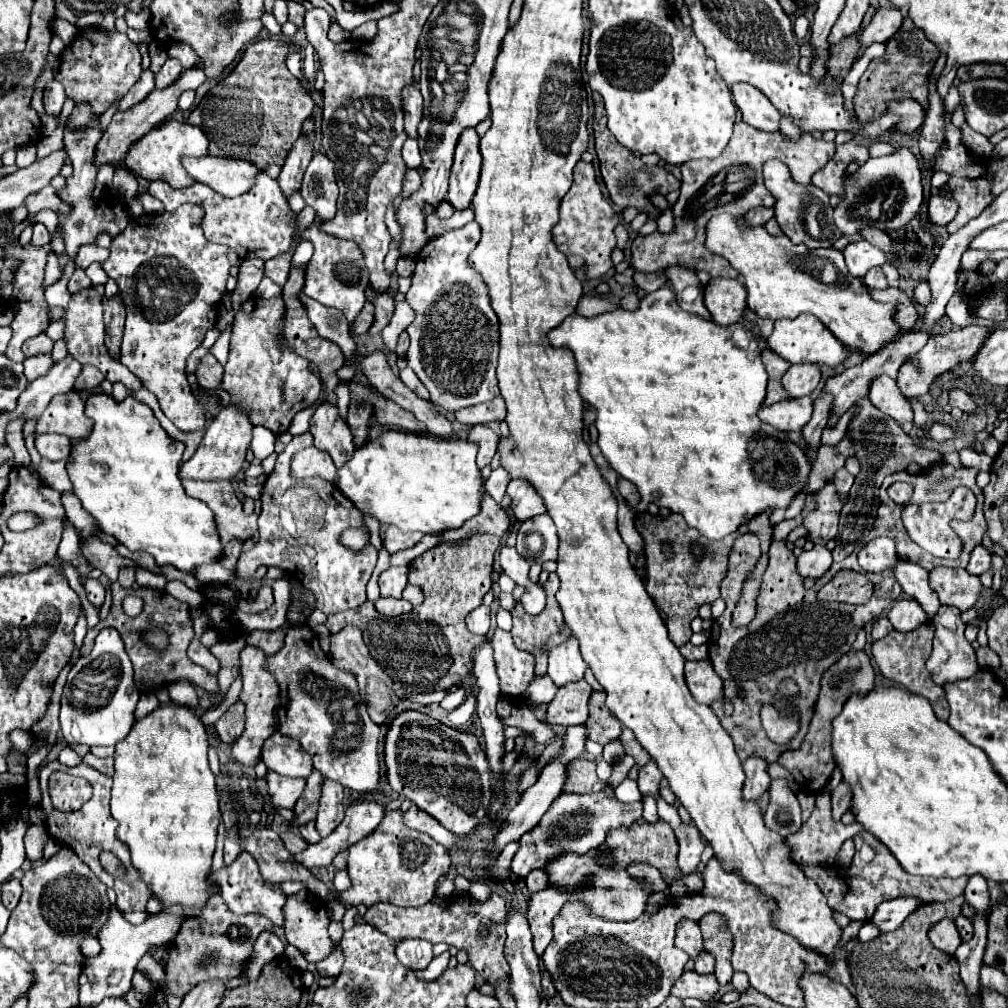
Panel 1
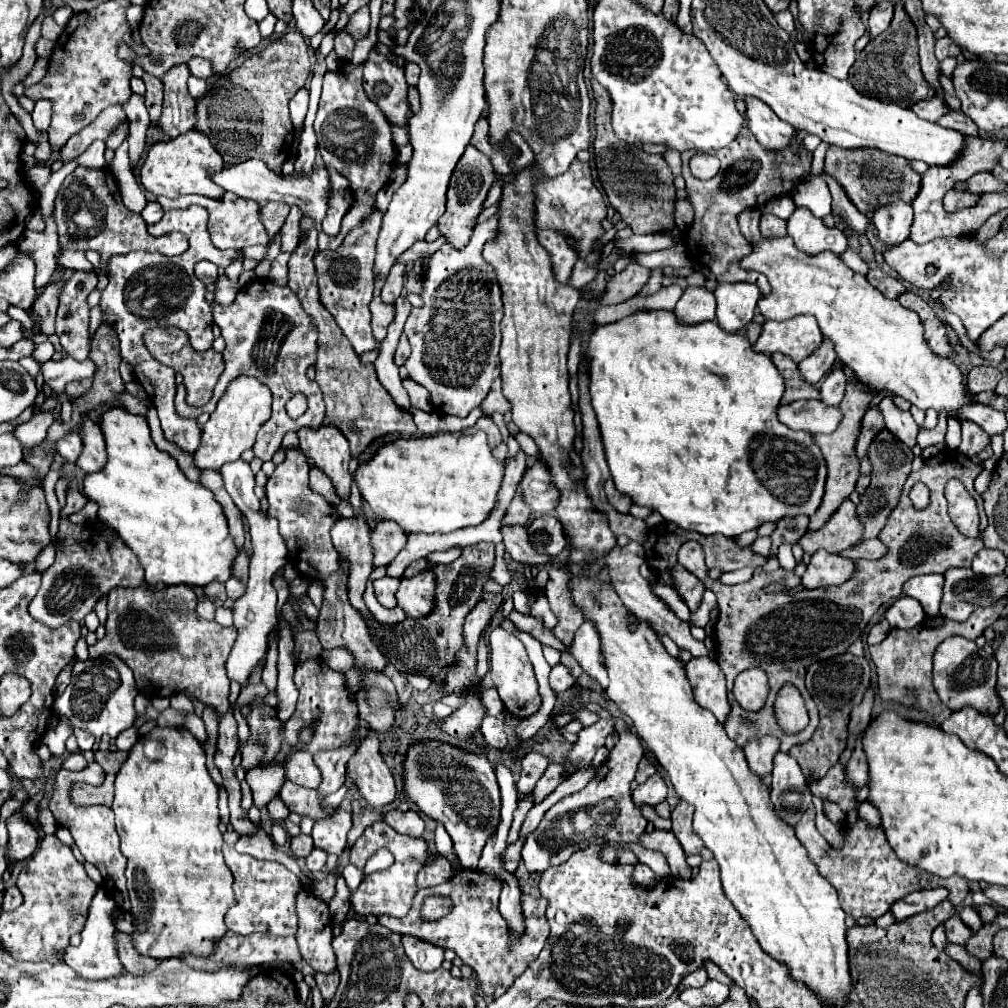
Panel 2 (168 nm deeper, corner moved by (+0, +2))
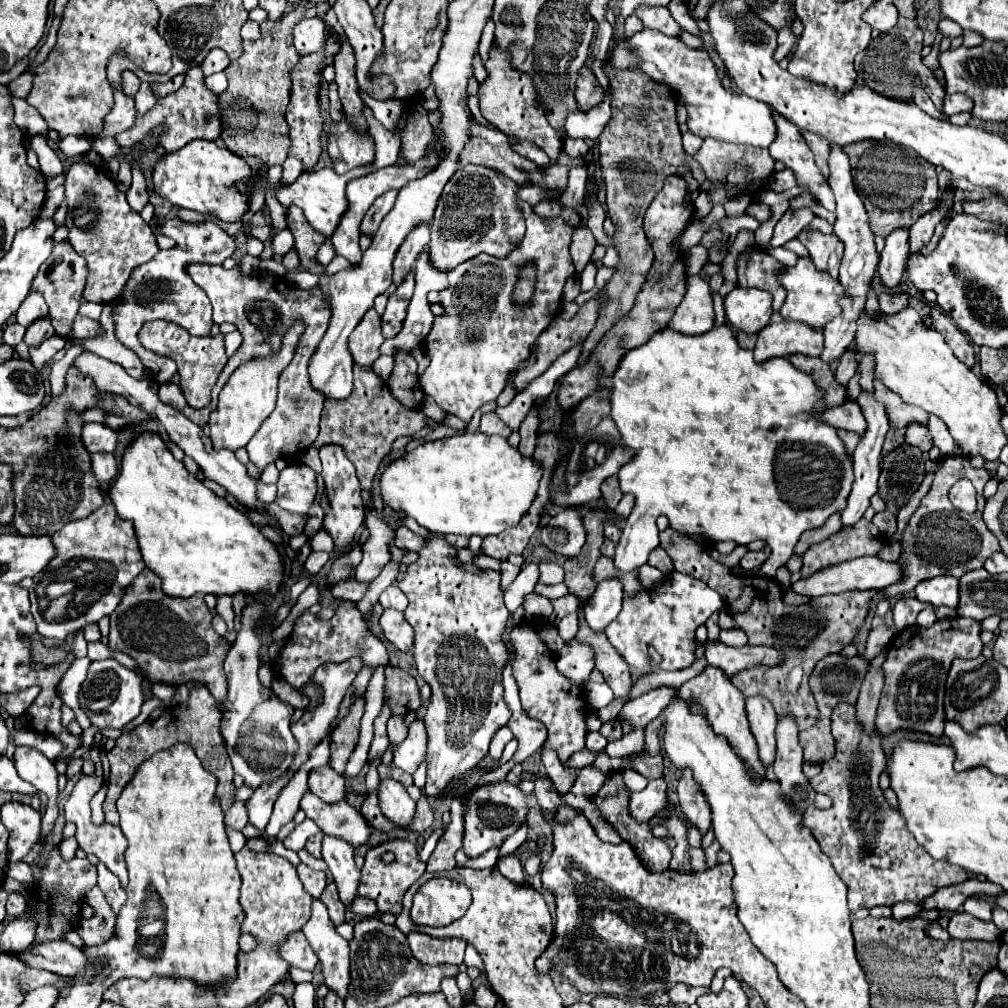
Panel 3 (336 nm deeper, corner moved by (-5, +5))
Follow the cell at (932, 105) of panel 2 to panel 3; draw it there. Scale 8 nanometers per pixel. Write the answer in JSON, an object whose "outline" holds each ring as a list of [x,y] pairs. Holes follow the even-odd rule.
{"outline":[[[946,94],[944,98],[944,114],[952,116],[958,112],[970,112],[972,110],[972,100],[964,94]]]}

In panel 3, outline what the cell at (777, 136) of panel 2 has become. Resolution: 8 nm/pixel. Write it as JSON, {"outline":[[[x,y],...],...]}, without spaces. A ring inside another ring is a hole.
{"outline":[[[772,110],[774,122],[776,122],[776,138],[768,146],[770,156],[774,160],[784,162],[790,170],[794,170],[800,186],[810,186],[810,194],[820,200],[820,204],[834,212],[834,194],[830,192],[828,182],[822,178],[820,170],[814,164],[814,154],[810,152],[808,144],[802,138],[802,132],[796,124],[790,124],[784,116],[778,116]]]}

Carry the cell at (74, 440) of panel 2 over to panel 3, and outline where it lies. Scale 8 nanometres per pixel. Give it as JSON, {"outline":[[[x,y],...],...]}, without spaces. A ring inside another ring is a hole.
{"outline":[[[90,422],[82,426],[82,442],[90,454],[92,452],[114,452],[116,432],[104,424]]]}

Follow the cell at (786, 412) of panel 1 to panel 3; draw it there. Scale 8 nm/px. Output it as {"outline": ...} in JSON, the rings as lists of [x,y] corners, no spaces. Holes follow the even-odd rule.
{"outline":[[[846,400],[846,404],[840,404],[838,408],[826,408],[824,412],[814,412],[814,418],[818,422],[830,424],[832,428],[844,428],[858,434],[864,434],[866,430],[866,420],[856,400]]]}

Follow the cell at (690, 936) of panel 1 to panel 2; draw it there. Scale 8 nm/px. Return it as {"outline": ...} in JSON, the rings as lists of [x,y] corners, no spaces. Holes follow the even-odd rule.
{"outline":[[[707,961],[703,967],[705,967],[705,971],[707,971],[709,979],[721,981],[721,983],[725,983],[725,985],[729,985],[729,983],[733,985],[733,981],[731,981],[731,979],[729,979],[729,977],[727,977],[727,975],[725,975],[725,973],[723,973],[723,971],[717,967],[717,965],[713,965],[713,963],[709,963],[709,961]]]}

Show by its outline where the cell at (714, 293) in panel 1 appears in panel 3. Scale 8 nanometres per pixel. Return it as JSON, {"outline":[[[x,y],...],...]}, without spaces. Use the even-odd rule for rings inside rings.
{"outline":[[[736,286],[730,294],[726,294],[724,310],[734,330],[754,334],[770,322],[772,294],[758,288]]]}

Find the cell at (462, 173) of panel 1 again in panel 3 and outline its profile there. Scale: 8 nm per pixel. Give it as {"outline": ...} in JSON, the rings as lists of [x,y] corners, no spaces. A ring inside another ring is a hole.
{"outline":[[[476,164],[458,168],[442,192],[432,222],[432,240],[428,250],[434,266],[448,270],[480,252],[504,258],[514,250],[526,230],[524,218],[516,210],[516,188],[518,186],[512,180],[506,180],[502,172],[494,172],[492,168]]]}

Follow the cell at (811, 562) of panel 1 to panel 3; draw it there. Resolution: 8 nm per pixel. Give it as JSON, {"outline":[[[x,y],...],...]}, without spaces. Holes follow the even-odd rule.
{"outline":[[[860,556],[858,560],[846,560],[842,564],[832,564],[830,568],[822,568],[822,572],[814,572],[814,576],[800,578],[792,584],[792,590],[804,596],[824,596],[824,594],[842,594],[848,590],[880,590],[894,582],[898,582],[902,570],[896,562],[884,562],[876,556]]]}

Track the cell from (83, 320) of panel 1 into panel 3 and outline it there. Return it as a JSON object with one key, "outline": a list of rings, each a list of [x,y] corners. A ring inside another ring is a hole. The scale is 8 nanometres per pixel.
{"outline":[[[58,242],[58,244],[54,244],[50,258],[42,264],[42,268],[38,270],[34,284],[32,284],[32,290],[40,290],[46,298],[48,314],[52,318],[52,326],[54,326],[56,334],[66,338],[68,342],[72,342],[72,324],[74,324],[74,318],[78,316],[78,310],[80,310],[82,292],[86,286],[86,276],[88,276],[86,260],[82,260],[82,256],[78,256],[68,242]]]}

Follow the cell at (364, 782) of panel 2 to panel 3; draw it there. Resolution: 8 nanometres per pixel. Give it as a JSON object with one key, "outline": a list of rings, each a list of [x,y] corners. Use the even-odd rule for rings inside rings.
{"outline":[[[392,778],[380,780],[378,800],[380,800],[380,808],[388,820],[392,820],[400,828],[410,824],[416,802],[408,796],[406,788],[398,780],[392,780]]]}

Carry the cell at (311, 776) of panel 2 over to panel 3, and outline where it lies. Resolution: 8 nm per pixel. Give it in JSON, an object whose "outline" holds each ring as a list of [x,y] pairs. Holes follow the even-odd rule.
{"outline":[[[328,764],[320,766],[308,774],[308,788],[320,800],[332,804],[344,798],[344,776],[336,774]]]}

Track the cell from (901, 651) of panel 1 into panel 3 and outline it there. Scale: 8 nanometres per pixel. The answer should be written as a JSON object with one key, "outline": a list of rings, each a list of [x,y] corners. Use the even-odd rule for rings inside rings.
{"outline":[[[946,618],[936,620],[930,628],[910,626],[898,632],[892,644],[886,648],[888,656],[882,664],[884,688],[878,704],[876,728],[880,734],[888,734],[898,728],[928,732],[940,736],[944,732],[944,682],[950,664],[956,656],[978,656],[982,652],[982,622],[970,618]]]}

